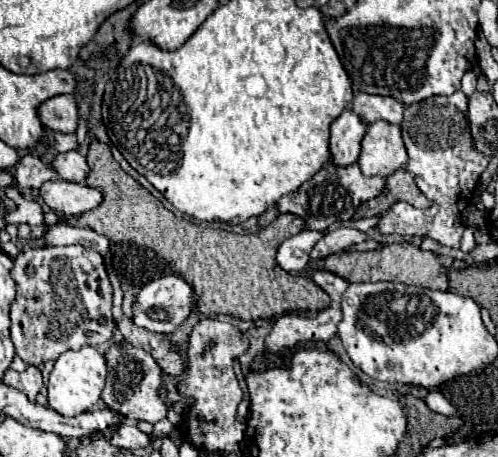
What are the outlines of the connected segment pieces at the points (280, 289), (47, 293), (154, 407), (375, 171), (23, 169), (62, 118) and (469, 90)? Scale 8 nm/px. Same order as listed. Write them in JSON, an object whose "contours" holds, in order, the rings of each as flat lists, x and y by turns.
{"contours":[[[92,141,86,153,86,161,90,163,90,175,86,177,86,185,94,187,98,191,102,191,104,201,92,209,86,211,80,217,72,217,68,219,70,225,74,227,90,227,96,233,102,233,110,239,110,253,112,253,112,265,116,271,116,277,126,283,126,287,142,287,152,279,158,279,162,275,170,275,172,271,176,275,182,275,182,279,186,283,190,283,192,291,194,291,194,309,204,313,204,315,232,315,244,321,254,321,254,319,276,319,288,311,320,311,326,309,330,305,330,297,312,281,312,277,308,275,290,275,284,269,278,267,276,263,276,249,278,245,288,239,290,235,296,235,304,229,304,221,296,215,278,215,266,229,258,231,258,233,248,233,248,235,236,235,236,233,228,233,222,229,202,229,200,225,186,221,186,219,178,219,174,217,172,211,168,211,166,207,162,207,162,203,148,191,144,189,140,183,136,183,130,175,126,175,120,165,114,161,110,147,106,143,100,141]],[[82,245,66,247,38,247,24,249,14,259,10,271,16,281,16,299,10,305,10,335,15,352,28,365,42,365,46,361,56,361,66,349,80,349,82,345,100,345,112,337,114,317,112,317,112,285,108,281,104,261,98,251]],[[122,343,112,347,106,353,106,365,108,365,108,377,106,387,102,391,102,401,108,409,134,419,134,421,150,421,156,423,166,417,166,405,158,397,158,387,162,387,162,371,154,363,152,355,148,355,142,349,132,347,130,343]],[[378,121,368,125,362,139,362,153,358,157,360,169,366,177,382,175,388,177,396,169,408,163,406,147,402,143,400,125]],[[24,155,16,167,16,183,18,187,32,187,38,189,44,181,51,180,56,173,43,163,38,157]],[[56,95,38,105,38,117,46,129,72,133,78,127,78,107,74,95]],[[470,69,470,71,466,71,466,75,462,77,462,91,470,97,472,93,474,93,474,89,476,89,476,73,474,73,474,69]]]}

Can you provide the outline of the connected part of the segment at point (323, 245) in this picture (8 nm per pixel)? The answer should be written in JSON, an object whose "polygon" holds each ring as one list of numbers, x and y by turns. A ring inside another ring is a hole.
{"polygon":[[336,229,328,235,324,235,312,249,310,253,310,259,316,261,316,259,322,259,322,257,328,257,332,253,338,253,338,251,344,251,356,243,362,243,366,239,366,235,362,231,356,231,356,229]]}

